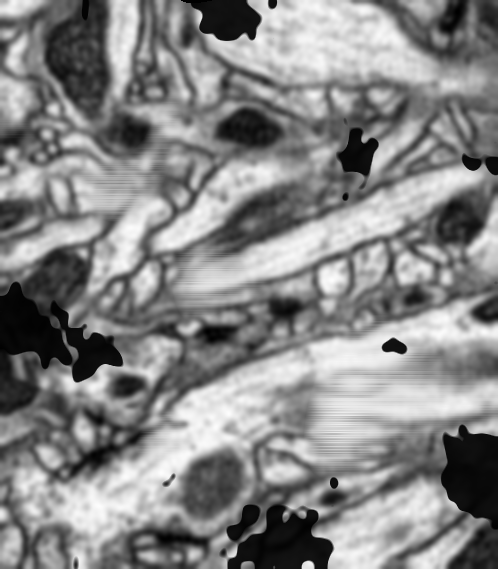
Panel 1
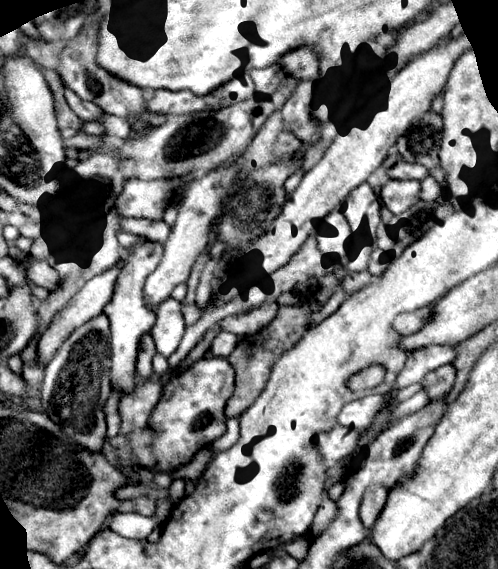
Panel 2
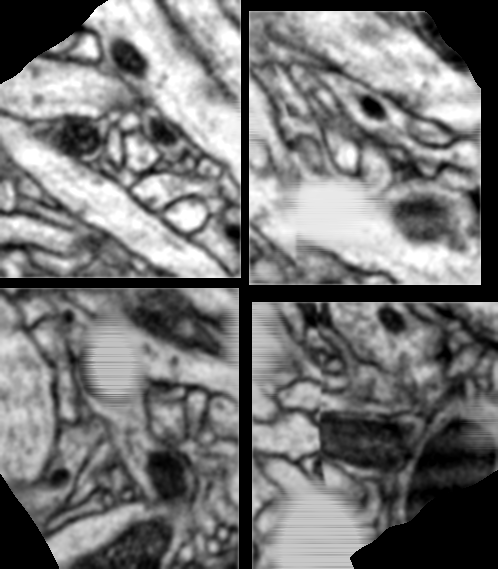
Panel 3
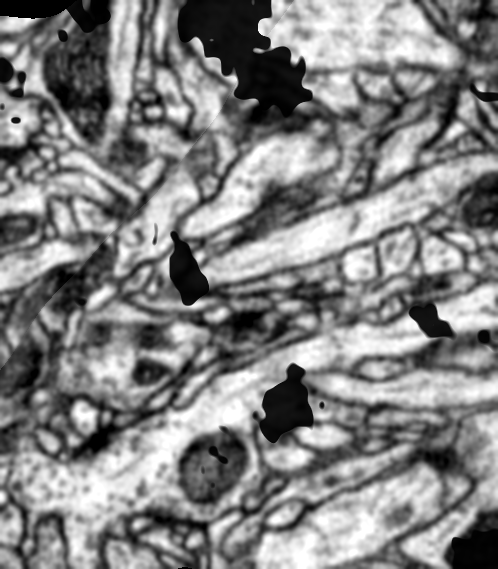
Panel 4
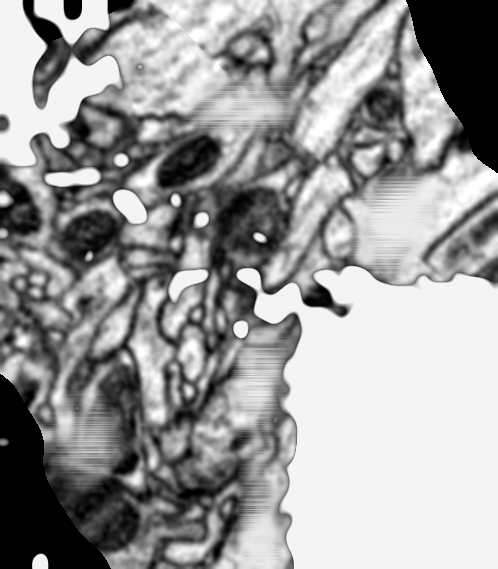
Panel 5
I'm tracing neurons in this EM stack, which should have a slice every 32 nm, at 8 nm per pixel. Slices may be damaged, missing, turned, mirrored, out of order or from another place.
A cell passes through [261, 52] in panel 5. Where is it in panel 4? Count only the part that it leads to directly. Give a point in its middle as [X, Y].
[415, 82]

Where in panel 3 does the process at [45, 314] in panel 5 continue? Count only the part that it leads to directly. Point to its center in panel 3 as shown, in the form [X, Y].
[268, 519]

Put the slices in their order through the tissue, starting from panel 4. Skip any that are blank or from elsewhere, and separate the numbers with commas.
4, 1, 3, 2, 5

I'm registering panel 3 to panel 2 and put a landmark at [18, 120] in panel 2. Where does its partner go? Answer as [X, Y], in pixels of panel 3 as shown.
[100, 552]

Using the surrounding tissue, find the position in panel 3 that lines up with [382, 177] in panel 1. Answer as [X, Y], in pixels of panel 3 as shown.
[77, 225]

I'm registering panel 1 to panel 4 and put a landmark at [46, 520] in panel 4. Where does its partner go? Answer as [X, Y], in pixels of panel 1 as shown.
[45, 538]

